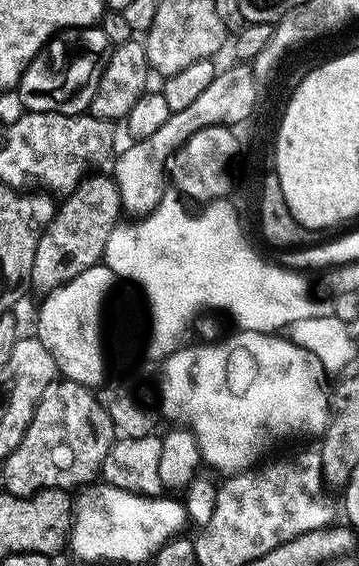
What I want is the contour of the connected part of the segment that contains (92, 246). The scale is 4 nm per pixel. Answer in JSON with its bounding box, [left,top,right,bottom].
[30,176,123,291]

